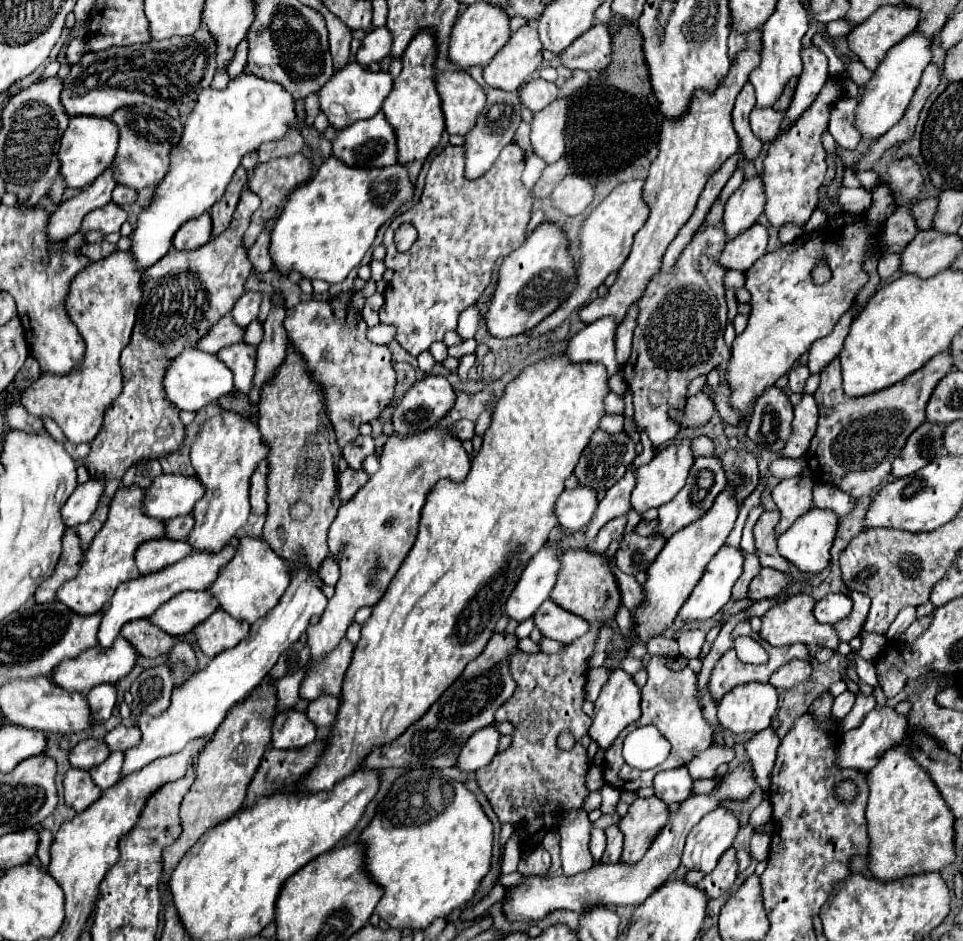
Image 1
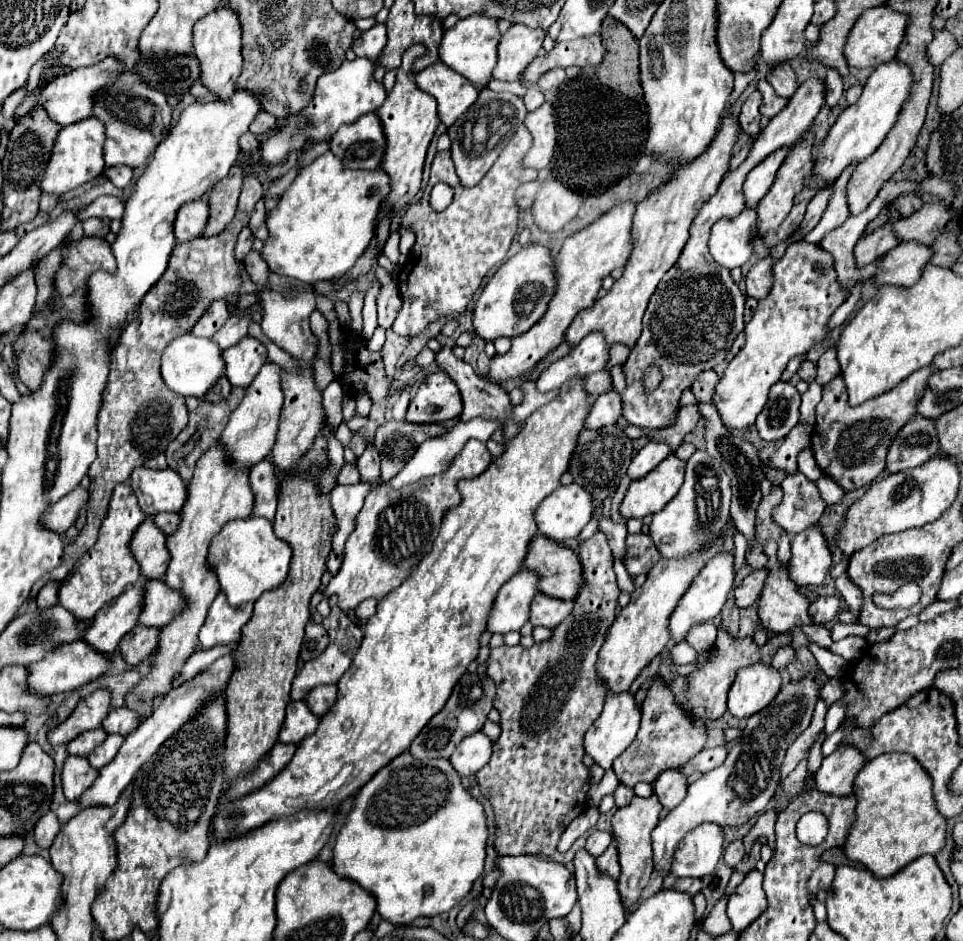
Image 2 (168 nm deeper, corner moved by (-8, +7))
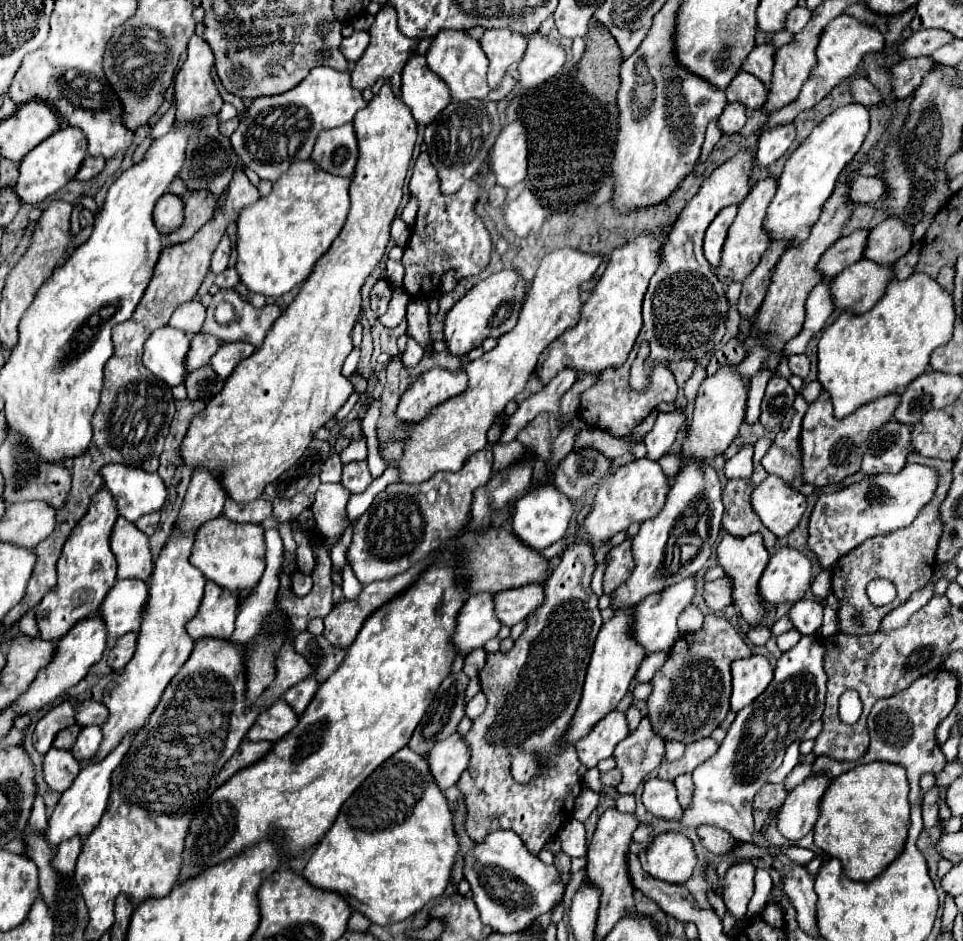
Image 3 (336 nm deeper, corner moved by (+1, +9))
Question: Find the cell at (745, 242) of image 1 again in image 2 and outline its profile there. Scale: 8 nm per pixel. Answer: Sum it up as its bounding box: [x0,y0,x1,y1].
[710,209,756,269]

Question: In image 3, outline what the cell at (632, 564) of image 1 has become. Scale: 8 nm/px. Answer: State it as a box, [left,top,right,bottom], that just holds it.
[603,539,633,593]

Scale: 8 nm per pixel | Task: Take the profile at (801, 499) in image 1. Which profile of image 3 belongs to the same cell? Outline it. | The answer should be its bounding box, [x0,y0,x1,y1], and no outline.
[751,475,807,537]

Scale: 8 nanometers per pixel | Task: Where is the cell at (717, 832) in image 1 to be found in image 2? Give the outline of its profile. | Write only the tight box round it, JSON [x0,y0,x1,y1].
[670,823,722,879]

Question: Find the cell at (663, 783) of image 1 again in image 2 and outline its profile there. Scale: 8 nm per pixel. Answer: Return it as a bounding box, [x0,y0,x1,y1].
[656,769,686,809]

